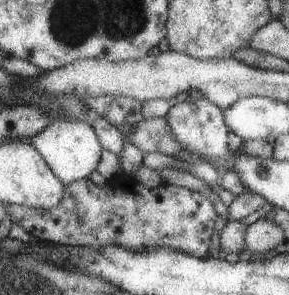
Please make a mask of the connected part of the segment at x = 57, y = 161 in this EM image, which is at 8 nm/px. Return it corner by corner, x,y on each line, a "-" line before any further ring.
57,121
34,137
32,143
39,149
39,152
43,153
57,176
68,185
87,180
97,171
106,149
92,121

